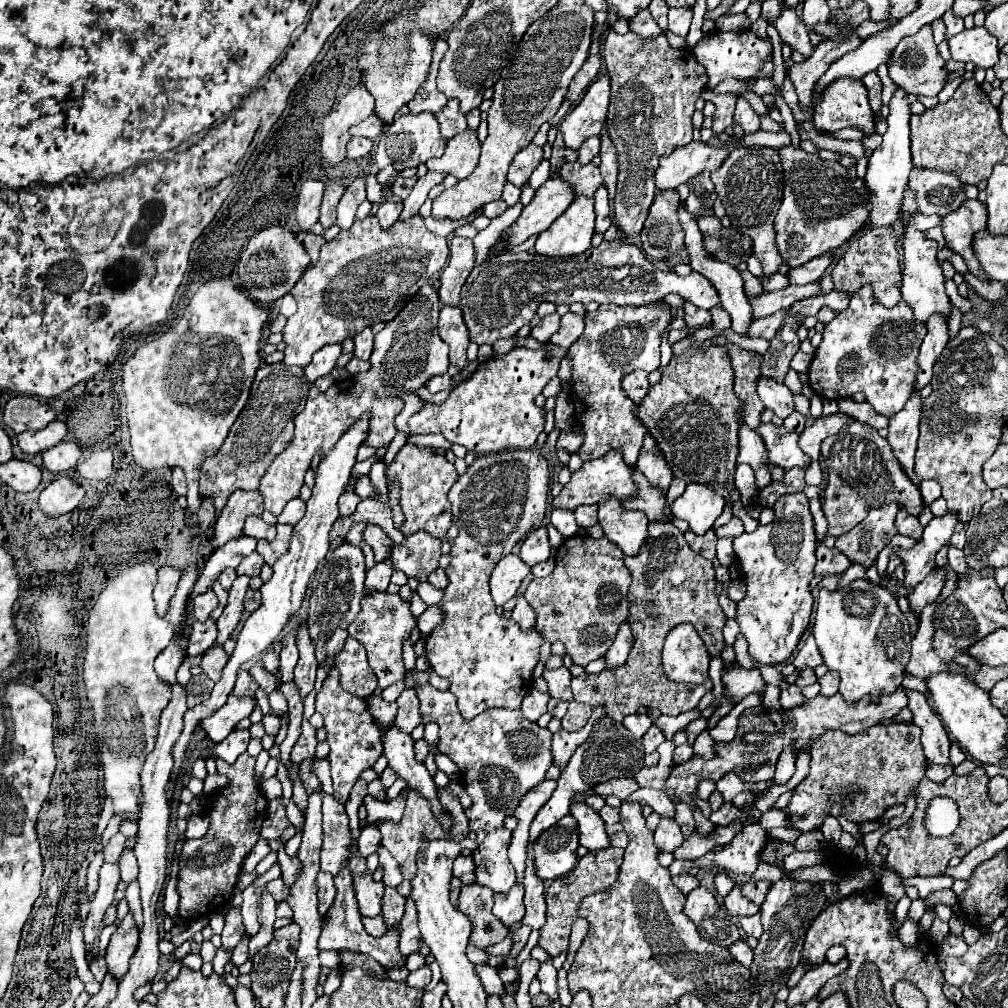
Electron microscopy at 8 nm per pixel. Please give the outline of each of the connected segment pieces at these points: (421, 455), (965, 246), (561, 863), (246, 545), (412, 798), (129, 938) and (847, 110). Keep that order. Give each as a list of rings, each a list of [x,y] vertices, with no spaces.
[[[407,442],[395,456],[393,464],[387,466],[387,478],[397,476],[401,482],[401,510],[405,514],[405,524],[401,532],[405,536],[425,530],[437,538],[445,538],[449,526],[451,526],[451,504],[447,500],[449,488],[457,482],[457,472],[451,462],[447,462],[445,456],[437,454],[435,448],[429,446],[415,446]]]
[[[965,200],[957,210],[941,216],[941,230],[947,240],[947,246],[961,254],[967,262],[967,268],[981,280],[987,280],[973,250],[971,240],[977,230],[985,230],[987,208],[979,200]]]
[[[571,816],[547,828],[533,842],[533,866],[541,880],[555,880],[573,870],[577,864],[577,822]]]
[[[241,534],[239,538],[233,538],[227,544],[223,544],[219,550],[215,550],[211,554],[211,558],[207,560],[203,572],[199,574],[199,580],[191,592],[191,598],[193,598],[193,594],[199,594],[199,592],[205,592],[207,588],[211,588],[213,580],[219,578],[221,570],[237,568],[247,554],[255,552],[255,546],[257,546],[255,538]]]
[[[407,794],[405,814],[397,826],[389,820],[381,820],[379,830],[383,836],[383,846],[399,862],[403,878],[407,880],[413,878],[421,834],[429,834],[429,838],[445,838],[439,822],[433,818],[429,802],[419,798],[419,794]]]
[[[131,912],[117,924],[115,934],[111,936],[111,942],[105,952],[105,962],[113,964],[107,966],[107,972],[115,978],[121,980],[125,976],[125,970],[129,966],[129,958],[133,956],[133,946],[137,946],[137,926],[131,916]]]
[[[839,78],[823,90],[821,102],[815,106],[817,130],[835,132],[847,126],[859,128],[865,136],[875,132],[873,110],[867,102],[863,82],[853,78]]]

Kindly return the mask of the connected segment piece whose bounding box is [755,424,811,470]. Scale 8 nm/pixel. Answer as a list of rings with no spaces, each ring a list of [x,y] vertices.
[[[761,424],[755,428],[755,432],[763,438],[771,464],[789,470],[793,466],[807,466],[811,462],[811,458],[799,448],[799,434],[787,432],[783,426],[779,428],[775,424]]]

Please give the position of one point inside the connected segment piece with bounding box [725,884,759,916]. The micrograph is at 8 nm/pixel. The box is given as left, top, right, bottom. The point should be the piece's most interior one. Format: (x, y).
(737, 905)

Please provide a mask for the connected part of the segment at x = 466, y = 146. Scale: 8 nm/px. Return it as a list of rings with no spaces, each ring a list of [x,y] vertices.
[[[465,130],[463,134],[453,136],[447,142],[445,154],[441,158],[431,158],[425,164],[433,172],[451,174],[451,176],[463,180],[477,166],[479,152],[481,152],[481,148],[479,148],[479,140],[477,140],[475,132],[473,130]]]

